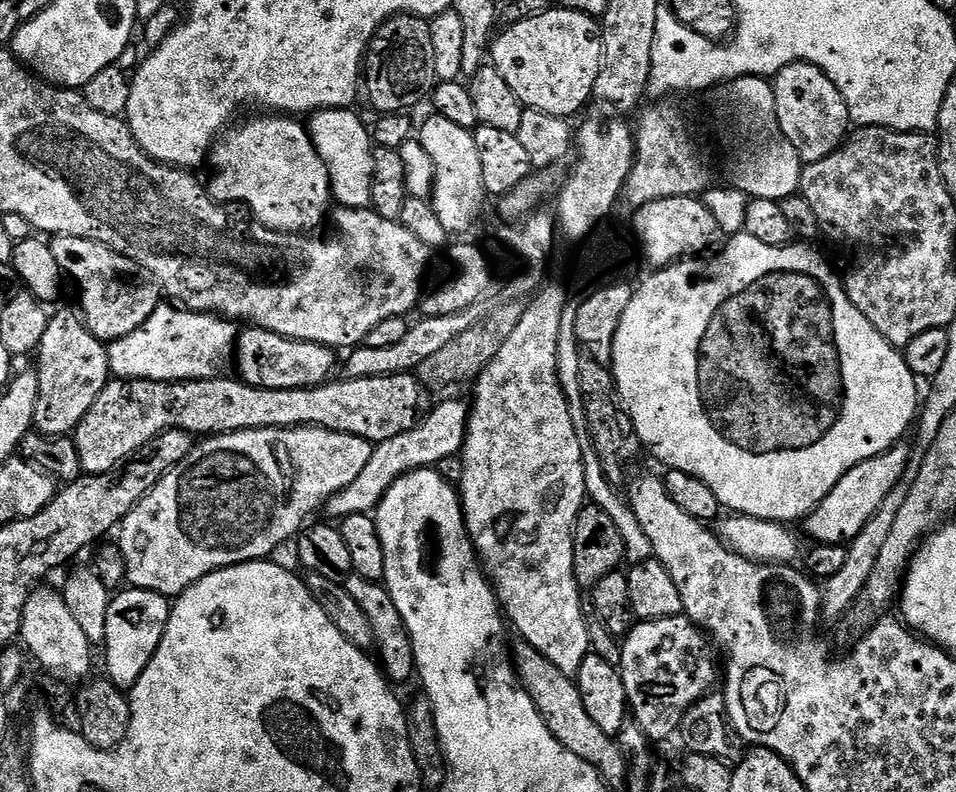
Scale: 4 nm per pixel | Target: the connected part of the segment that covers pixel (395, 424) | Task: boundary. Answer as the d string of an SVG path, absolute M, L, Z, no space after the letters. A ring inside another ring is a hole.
M403 372L397 376L379 376L378 378L336 378L327 384L320 384L317 388L295 388L294 390L266 390L258 386L250 386L245 380L239 378L231 378L232 380L222 380L223 378L213 378L204 380L172 380L172 381L154 381L154 380L135 380L135 379L109 379L108 385L102 390L102 394L98 394L94 406L90 406L90 410L86 410L86 418L82 418L82 422L76 428L74 439L78 446L78 458L80 459L81 469L89 476L97 476L106 470L114 470L114 466L118 466L124 460L130 459L138 450L142 450L142 446L146 446L146 442L150 442L156 436L161 436L166 430L177 428L183 432L191 432L199 434L201 437L209 436L225 436L228 432L245 432L246 430L254 430L255 428L325 428L331 432L345 432L351 436L357 436L363 440L372 441L373 445L386 442L390 438L398 438L398 434L406 434L406 430L410 430L416 425L416 421L422 415L422 407L424 396L422 384L415 375Z

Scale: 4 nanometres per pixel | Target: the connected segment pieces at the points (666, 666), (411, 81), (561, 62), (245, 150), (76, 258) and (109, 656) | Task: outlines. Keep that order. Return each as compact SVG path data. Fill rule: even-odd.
M683 614L633 623L628 635L623 637L618 667L622 674L622 682L626 686L626 698L631 719L652 742L664 740L667 736L675 737L680 730L684 709L708 695L718 684L717 649L708 633L703 632L694 621L689 620Z
M411 14L389 16L368 43L362 72L368 75L368 100L377 113L408 112L415 104L425 103L438 83L429 21Z
M552 6L538 18L526 18L503 30L490 45L490 64L502 74L510 90L518 94L525 108L572 118L588 99L593 99L602 62L602 34L597 17Z
M256 114L253 120L245 124L237 123L229 127L212 145L210 165L212 181L207 181L209 196L221 206L227 204L248 204L248 208L257 216L259 223L276 232L311 233L324 220L328 212L328 203L333 203L331 178L326 162L312 144L309 129L299 124L299 119L284 114Z
M53 236L50 243L58 266L71 283L72 280L76 283L80 291L79 311L84 325L90 334L94 334L94 338L105 342L126 338L154 314L158 305L157 289L148 273L133 260L90 238Z
M129 587L128 592L124 591L117 591L108 601L102 651L104 651L104 664L108 667L107 679L118 689L130 690L136 685L138 678L142 678L146 666L150 666L162 642L162 634L166 634L170 600L169 597L160 596L156 592L147 592L141 588Z

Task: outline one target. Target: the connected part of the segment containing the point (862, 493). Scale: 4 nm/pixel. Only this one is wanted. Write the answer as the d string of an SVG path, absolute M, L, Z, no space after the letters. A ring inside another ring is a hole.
M901 442L893 448L887 448L882 454L854 466L841 478L838 486L834 486L834 490L830 490L830 494L826 494L826 498L822 498L822 502L803 521L802 527L808 531L812 542L844 544L851 542L860 533L862 526L866 526L866 522L874 518L874 510L882 506L886 494L890 494L890 490L898 486L908 465L910 448L906 445L907 443Z

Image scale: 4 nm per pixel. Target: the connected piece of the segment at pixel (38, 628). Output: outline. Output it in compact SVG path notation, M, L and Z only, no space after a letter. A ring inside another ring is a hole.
M37 586L26 598L19 639L24 640L23 647L27 655L31 659L33 656L46 671L53 672L56 675L53 677L64 682L80 679L83 681L89 675L87 672L92 668L94 645L86 638L82 626L78 626L74 614L70 614L70 606L66 606L63 595L57 589L55 592L52 588L44 587Z

